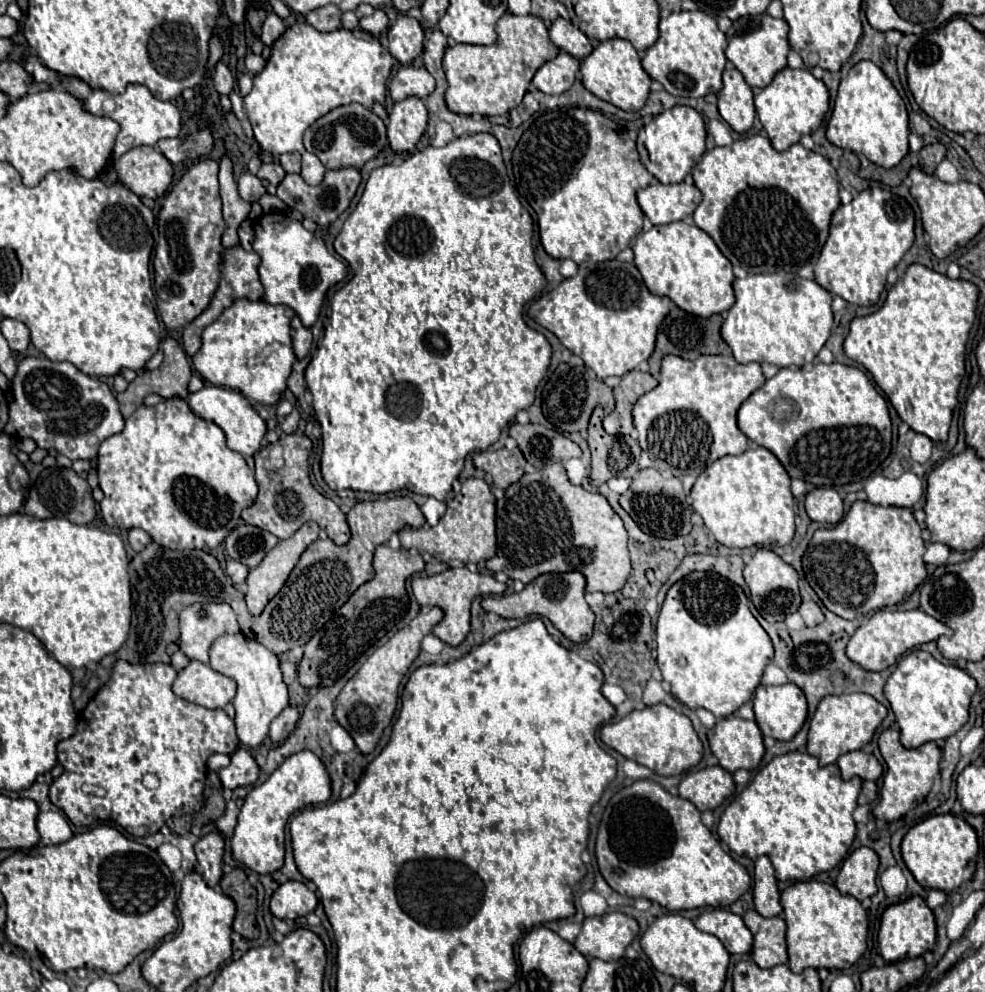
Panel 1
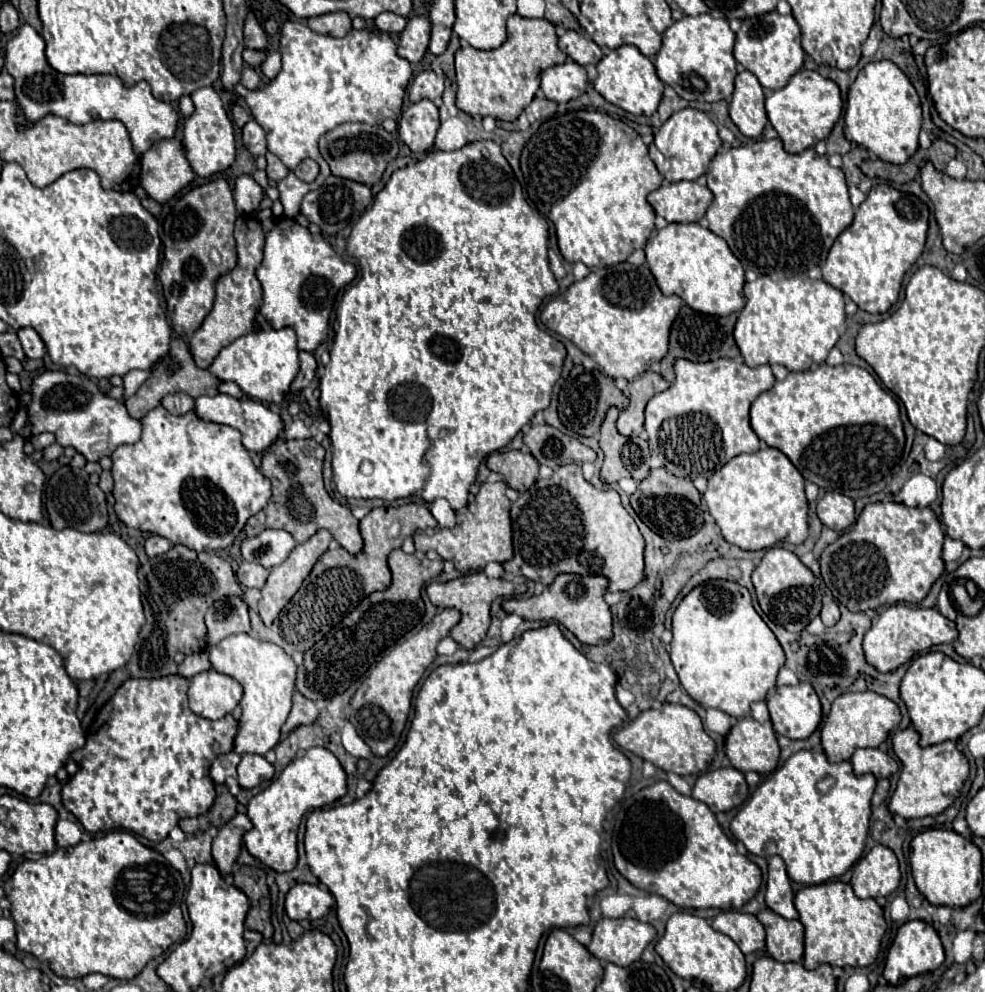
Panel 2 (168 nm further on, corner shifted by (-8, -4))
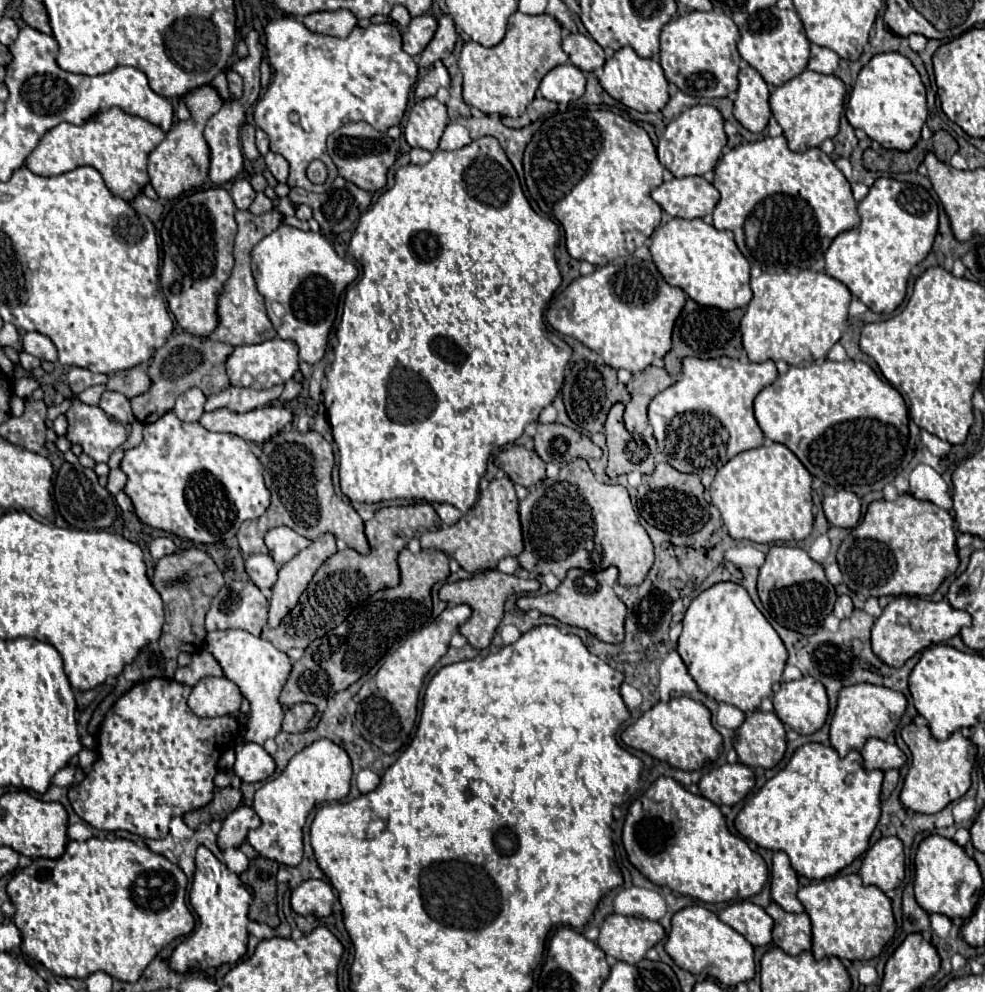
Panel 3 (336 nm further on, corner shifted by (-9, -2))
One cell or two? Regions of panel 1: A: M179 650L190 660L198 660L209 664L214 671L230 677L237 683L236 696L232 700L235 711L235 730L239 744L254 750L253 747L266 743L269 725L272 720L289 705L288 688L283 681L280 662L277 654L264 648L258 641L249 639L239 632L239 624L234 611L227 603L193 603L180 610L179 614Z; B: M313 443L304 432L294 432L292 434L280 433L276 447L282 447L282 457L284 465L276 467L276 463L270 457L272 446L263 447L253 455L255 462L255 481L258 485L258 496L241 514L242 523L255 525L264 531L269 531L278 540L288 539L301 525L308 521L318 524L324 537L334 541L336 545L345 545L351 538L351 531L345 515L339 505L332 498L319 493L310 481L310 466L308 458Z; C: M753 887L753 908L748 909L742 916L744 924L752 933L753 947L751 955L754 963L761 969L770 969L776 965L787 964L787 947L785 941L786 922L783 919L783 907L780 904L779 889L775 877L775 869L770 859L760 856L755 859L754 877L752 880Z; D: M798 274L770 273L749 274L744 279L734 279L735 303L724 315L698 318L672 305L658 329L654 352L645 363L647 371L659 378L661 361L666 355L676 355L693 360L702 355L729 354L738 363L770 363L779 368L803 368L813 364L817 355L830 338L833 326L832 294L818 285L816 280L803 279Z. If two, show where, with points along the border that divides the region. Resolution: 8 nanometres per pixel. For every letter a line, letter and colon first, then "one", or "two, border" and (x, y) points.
A: two, border (239, 632), (220, 636), (211, 645), (208, 653), (209, 663)
B: one
C: two, border (752, 908), (760, 915), (766, 917), (781, 915)
D: two, border (724, 315), (719, 332), (729, 350)

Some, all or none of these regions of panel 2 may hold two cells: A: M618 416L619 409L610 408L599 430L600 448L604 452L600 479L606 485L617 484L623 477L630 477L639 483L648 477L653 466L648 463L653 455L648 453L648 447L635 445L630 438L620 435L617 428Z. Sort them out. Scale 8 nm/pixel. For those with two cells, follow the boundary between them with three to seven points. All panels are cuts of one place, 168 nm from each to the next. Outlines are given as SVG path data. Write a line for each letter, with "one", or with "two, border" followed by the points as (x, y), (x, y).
A: one

